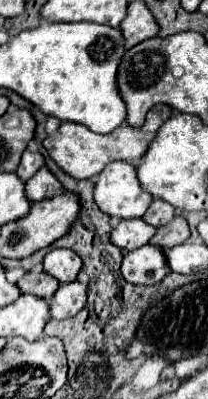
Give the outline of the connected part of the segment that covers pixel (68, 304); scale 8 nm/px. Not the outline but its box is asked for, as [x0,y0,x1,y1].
[50,281,86,319]

